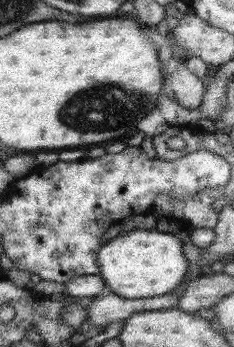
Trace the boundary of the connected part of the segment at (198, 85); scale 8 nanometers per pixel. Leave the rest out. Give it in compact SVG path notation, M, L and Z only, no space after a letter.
M187 62L178 65L172 72L172 85L177 100L191 110L201 108L207 94L205 82L187 67Z

